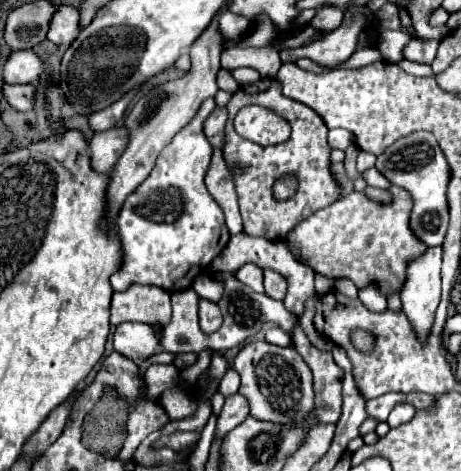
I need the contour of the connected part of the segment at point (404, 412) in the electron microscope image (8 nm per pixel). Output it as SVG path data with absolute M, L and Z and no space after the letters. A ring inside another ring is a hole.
M402 404L402 406L398 406L398 408L394 408L390 412L390 416L388 416L386 422L390 424L390 428L396 428L396 426L408 422L412 416L414 416L414 408L410 404Z

